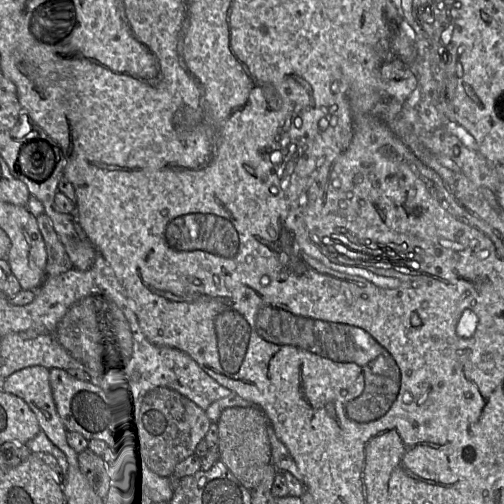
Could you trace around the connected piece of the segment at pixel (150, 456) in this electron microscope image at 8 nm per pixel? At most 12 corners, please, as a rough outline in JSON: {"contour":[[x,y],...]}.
{"contour":[[179,392],[145,397],[138,451],[171,478],[195,454],[211,421]]}

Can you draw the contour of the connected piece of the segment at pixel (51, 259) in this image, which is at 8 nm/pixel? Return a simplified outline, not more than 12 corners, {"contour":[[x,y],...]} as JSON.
{"contour":[[49,217],[37,218],[46,254],[46,278],[73,268]]}

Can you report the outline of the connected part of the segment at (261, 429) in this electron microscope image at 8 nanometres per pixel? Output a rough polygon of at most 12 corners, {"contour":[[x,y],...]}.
{"contour":[[225,409],[219,461],[249,491],[271,463],[267,417]]}

